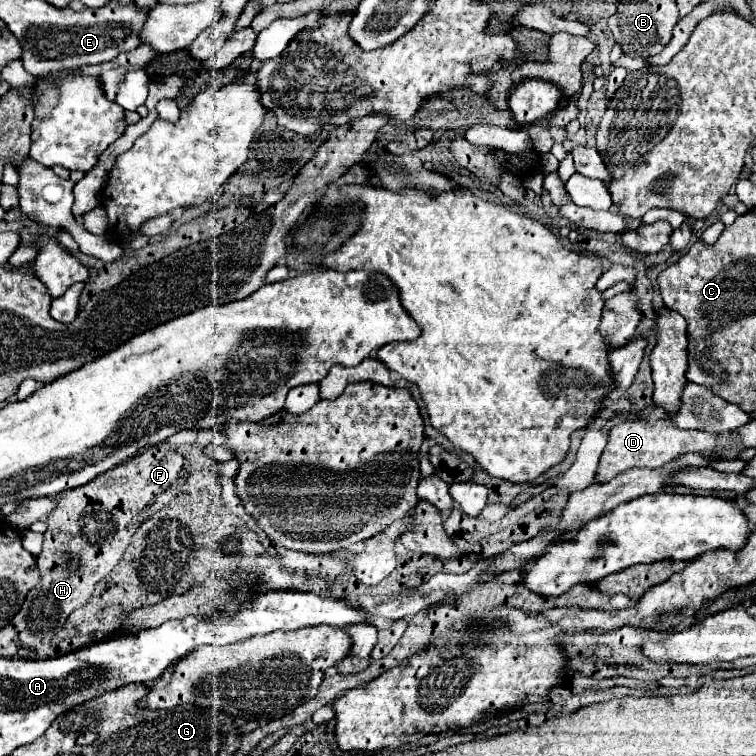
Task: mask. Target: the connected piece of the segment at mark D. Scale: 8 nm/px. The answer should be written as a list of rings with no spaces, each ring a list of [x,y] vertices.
[[[659,419],[655,423],[623,421],[623,423],[617,423],[615,427],[611,427],[611,431],[609,431],[609,443],[599,461],[597,481],[599,483],[609,481],[631,467],[659,469],[683,453],[709,451],[709,449],[715,449],[717,445],[719,445],[719,435],[699,431],[699,429],[679,429],[679,427],[671,425],[669,419]]]

